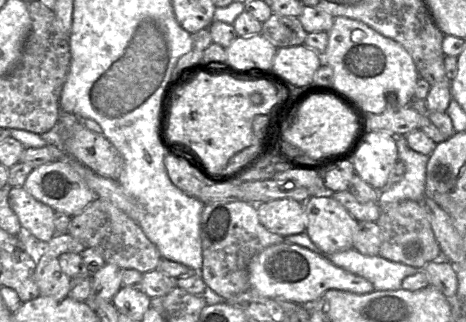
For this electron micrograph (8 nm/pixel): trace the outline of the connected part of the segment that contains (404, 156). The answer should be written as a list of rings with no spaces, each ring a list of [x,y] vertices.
[[[405,135],[393,136],[396,140],[398,159],[405,165],[405,173],[400,181],[379,191],[380,208],[405,200],[421,202],[425,196],[426,167],[430,155],[411,149]]]

